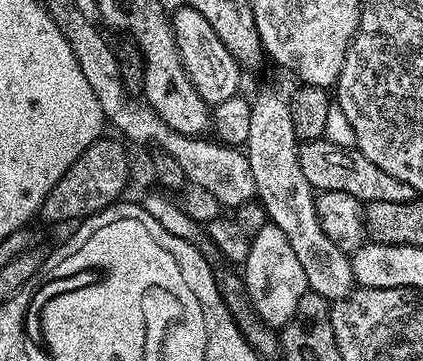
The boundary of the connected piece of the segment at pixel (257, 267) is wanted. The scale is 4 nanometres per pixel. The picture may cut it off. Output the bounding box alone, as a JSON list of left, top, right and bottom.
[242,223,309,327]

